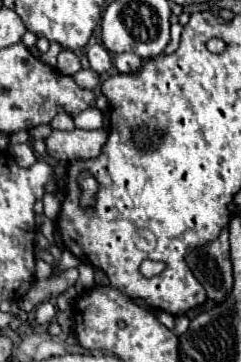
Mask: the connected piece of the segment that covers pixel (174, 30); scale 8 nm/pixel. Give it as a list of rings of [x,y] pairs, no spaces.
[[[171,25],[171,41],[169,41],[169,45],[165,47],[165,53],[173,53],[177,47],[179,47],[179,43],[181,43],[181,31],[183,31],[183,25]]]

